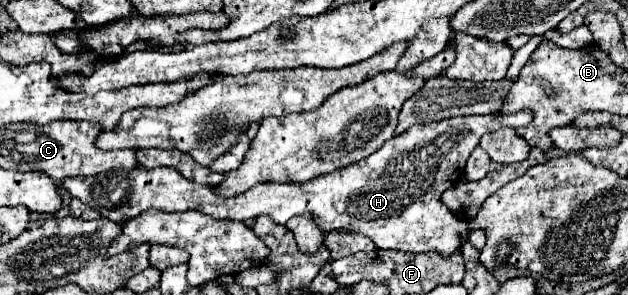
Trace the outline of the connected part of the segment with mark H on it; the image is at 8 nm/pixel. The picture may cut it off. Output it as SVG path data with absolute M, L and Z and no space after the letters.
M522 110L516 114L486 114L486 116L456 116L440 122L432 122L426 126L412 126L408 132L394 136L392 140L386 140L384 146L380 146L376 152L366 156L360 162L354 162L350 166L338 168L334 172L328 172L324 176L316 176L308 182L262 182L252 186L250 190L236 194L236 196L222 196L214 190L214 186L206 184L196 184L194 180L184 178L174 166L160 166L154 170L146 170L142 166L134 170L108 170L96 176L76 176L76 178L66 178L62 182L62 188L70 192L72 198L78 198L92 210L98 210L104 218L112 222L124 222L130 220L138 214L142 214L148 208L164 210L164 212L180 212L180 210L198 210L202 214L208 214L212 218L224 218L224 220L238 220L238 222L248 222L256 220L258 216L270 216L276 224L286 224L290 218L300 216L300 214L312 214L312 220L316 220L316 226L328 234L332 230L348 230L354 234L368 236L374 240L378 248L392 248L400 252L438 252L440 256L448 258L454 252L460 250L464 244L464 236L468 232L468 224L462 222L460 218L452 216L448 208L440 202L440 194L450 188L452 184L458 184L466 160L470 152L478 146L480 138L486 132L494 132L500 128L520 128L528 126L532 120L532 110Z

